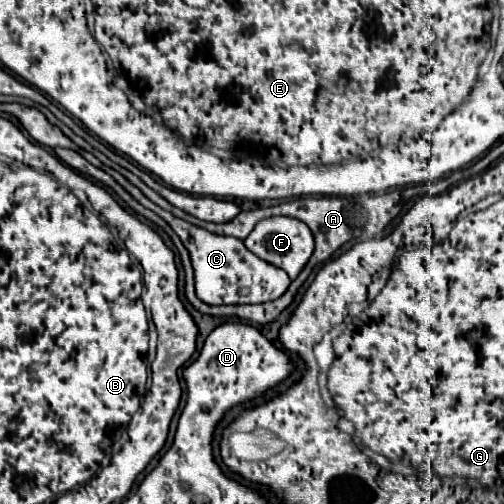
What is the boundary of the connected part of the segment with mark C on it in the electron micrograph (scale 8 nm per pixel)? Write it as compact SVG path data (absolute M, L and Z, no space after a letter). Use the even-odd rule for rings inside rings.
M114 173L114 179L144 207L152 209L154 213L158 213L162 219L166 219L172 229L178 233L178 237L182 239L184 247L190 251L190 259L194 265L194 275L196 275L196 293L198 297L202 297L202 301L208 301L210 305L238 305L238 303L266 303L266 301L274 301L278 299L290 285L290 277L274 267L268 265L266 261L262 261L260 257L254 257L254 253L250 253L246 249L246 245L236 239L236 237L224 237L224 235L214 235L214 233L198 233L196 225L190 225L182 219L176 219L172 213L164 211L162 207L154 205L138 187L134 187L130 181L126 181L122 175ZM238 287L248 287L250 295L242 297L238 295Z

